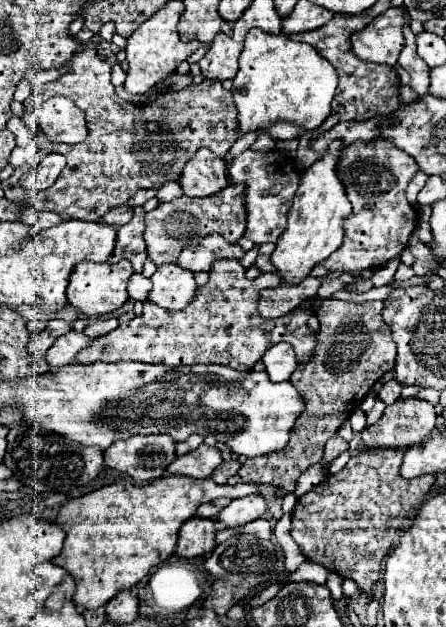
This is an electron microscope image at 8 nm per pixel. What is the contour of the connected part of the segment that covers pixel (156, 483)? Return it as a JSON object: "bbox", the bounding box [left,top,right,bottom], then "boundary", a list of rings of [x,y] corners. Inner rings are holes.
{"bbox":[52,476,258,610],"boundary":[[[188,476],[156,478],[144,486],[136,486],[128,480],[114,482],[60,506],[54,522],[66,532],[66,538],[62,552],[52,560],[76,580],[74,604],[84,610],[98,610],[118,590],[132,588],[152,568],[174,554],[178,530],[184,520],[194,516],[198,504],[218,496],[238,498],[254,492],[258,490],[252,484],[220,486],[210,478],[194,480]]]}

